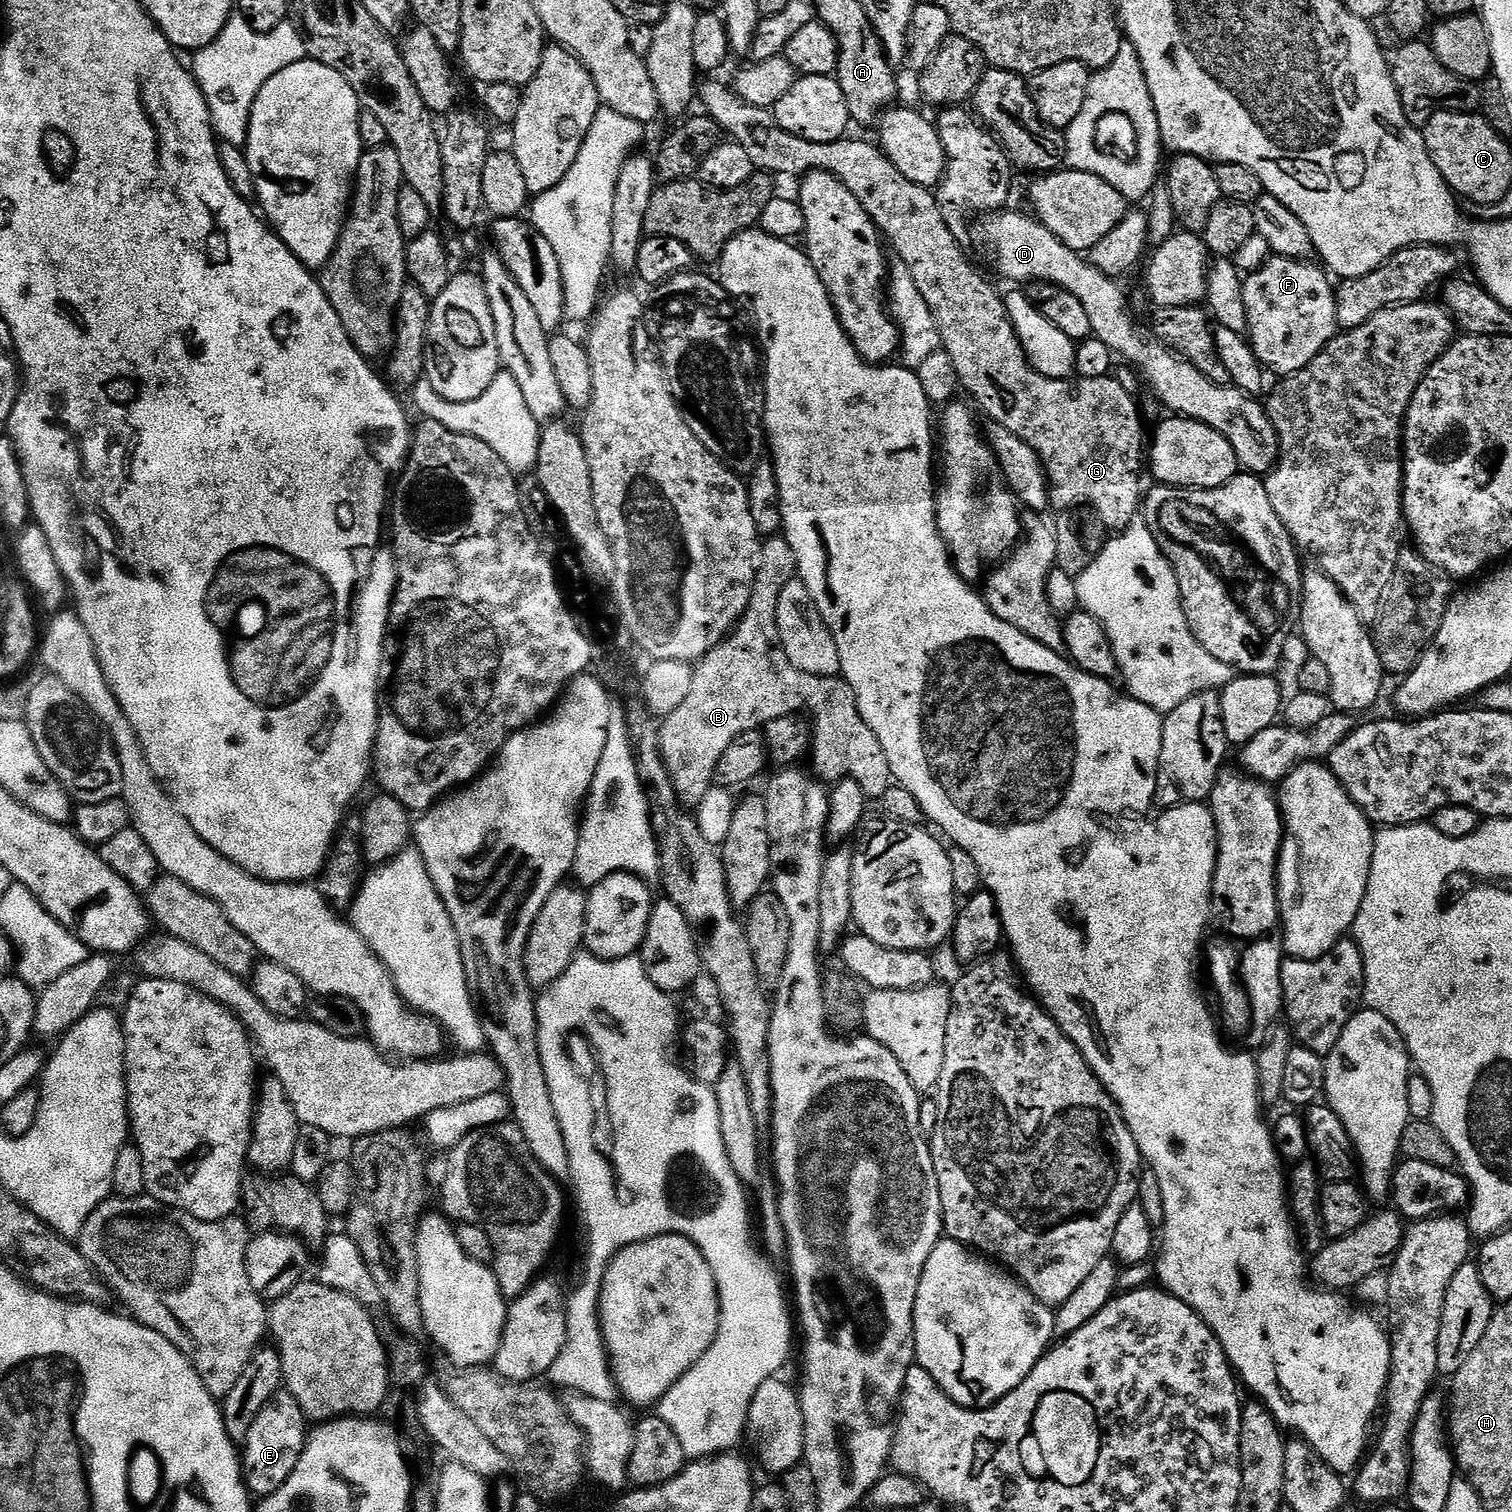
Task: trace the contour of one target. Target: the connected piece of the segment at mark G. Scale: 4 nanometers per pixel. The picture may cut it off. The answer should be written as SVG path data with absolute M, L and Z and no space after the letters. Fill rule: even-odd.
M708 78L705 84L703 81L699 85L699 103L704 103L703 111L718 124L721 133L750 154L753 169L777 177L795 178L802 178L808 172L832 172L846 186L846 190L850 190L850 194L862 202L862 210L866 210L890 248L892 243L896 251L895 259L910 270L914 286L918 286L922 298L926 298L926 306L930 306L940 331L942 351L950 354L954 370L958 370L961 389L973 396L971 399L975 407L981 413L984 411L988 420L1006 426L1010 434L1018 434L1018 438L1034 446L1038 458L1042 458L1048 475L1048 489L1052 491L1051 507L1067 510L1081 507L1087 502L1092 511L1100 515L1105 529L1123 530L1131 526L1142 512L1140 463L1143 465L1146 460L1146 436L1144 440L1140 408L1135 398L1116 381L1117 377L1055 380L1038 374L1022 350L1018 334L1008 317L1004 296L996 293L995 286L968 261L964 253L965 245L954 238L950 226L946 226L946 218L942 218L942 210L938 210L933 189L910 182L910 178L900 173L898 166L894 166L894 162L890 162L890 158L886 158L884 151L875 143L867 144L864 140L851 138L810 142L806 138L798 138L798 134L782 130L769 109L747 104L729 85L727 88L716 79L720 78Z

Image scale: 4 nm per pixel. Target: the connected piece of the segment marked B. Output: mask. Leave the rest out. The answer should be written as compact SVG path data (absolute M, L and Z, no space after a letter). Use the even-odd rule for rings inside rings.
M783 534L767 537L760 545L760 561L746 610L722 643L711 648L695 665L694 683L690 686L690 694L686 694L682 701L682 706L678 706L678 710L674 710L669 716L663 717L661 724L664 725L658 728L660 752L664 756L664 765L668 767L680 803L689 810L695 809L702 802L702 798L709 795L716 778L718 758L726 754L726 746L730 746L734 738L763 729L764 725L774 718L797 714L803 714L811 723L811 771L821 781L850 779L858 782L865 797L872 802L879 801L886 794L886 790L893 787L890 762L886 762L886 750L882 750L882 742L878 742L874 730L870 730L870 726L862 718L851 686L840 676L815 676L798 670L798 666L788 661L784 649L780 646L776 625L778 598L786 587L786 582L797 579L797 576L794 550L788 537Z

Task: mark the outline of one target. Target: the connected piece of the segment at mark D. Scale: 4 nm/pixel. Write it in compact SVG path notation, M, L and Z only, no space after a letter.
M1001 210L995 214L989 215L983 221L984 224L984 244L992 251L992 256L996 259L996 268L1008 280L1017 280L1017 285L1024 286L1029 282L1038 280L1048 280L1052 284L1062 286L1082 302L1082 307L1086 309L1086 314L1090 317L1090 326L1095 336L1106 346L1110 346L1113 354L1125 356L1134 367L1140 368L1142 375L1148 379L1150 387L1156 391L1156 396L1169 408L1169 413L1177 417L1188 417L1192 420L1198 420L1206 423L1208 426L1218 430L1219 434L1225 436L1226 440L1234 448L1237 454L1239 467L1248 474L1267 474L1276 466L1280 459L1280 443L1278 434L1268 417L1267 407L1259 399L1247 396L1239 388L1216 384L1210 378L1202 374L1189 360L1181 358L1177 352L1172 352L1161 340L1156 339L1151 331L1142 329L1136 325L1136 320L1132 317L1132 308L1128 305L1128 296L1120 289L1121 281L1119 279L1102 274L1092 264L1091 259L1085 258L1081 253L1076 252L1070 246L1056 237L1047 226L1041 224L1035 215L1024 212L1008 212Z

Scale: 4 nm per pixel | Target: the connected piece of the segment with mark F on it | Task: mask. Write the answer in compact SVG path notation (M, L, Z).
M1273 255L1257 272L1249 272L1244 276L1244 301L1248 319L1246 335L1261 364L1269 373L1277 372L1280 378L1292 376L1298 370L1310 366L1310 362L1314 362L1320 351L1338 335L1333 281L1319 263L1312 263L1294 260L1291 256Z

